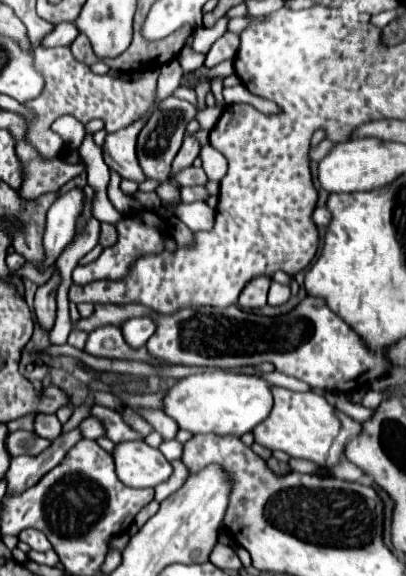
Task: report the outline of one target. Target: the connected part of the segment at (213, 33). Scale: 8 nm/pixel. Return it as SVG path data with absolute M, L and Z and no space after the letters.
M223 16L223 18L219 18L219 20L217 20L217 24L215 24L213 28L205 28L203 32L201 32L201 28L197 28L197 30L193 32L191 48L193 48L195 52L207 54L207 52L209 52L209 48L211 48L211 44L213 44L219 36L223 36L223 34L225 34L225 30L227 30L227 22L229 22L229 18L227 18L227 16Z

